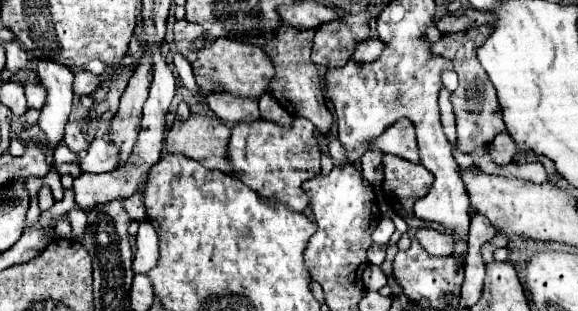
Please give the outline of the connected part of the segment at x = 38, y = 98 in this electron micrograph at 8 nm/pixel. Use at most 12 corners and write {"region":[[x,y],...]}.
{"region":[[40,83],[24,85],[28,107],[42,109],[46,89]]}

